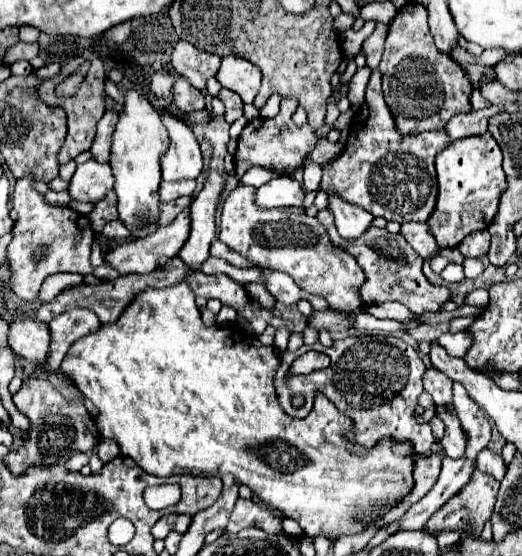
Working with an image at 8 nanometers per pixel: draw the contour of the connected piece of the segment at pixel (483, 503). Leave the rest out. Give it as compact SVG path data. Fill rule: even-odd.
M479 469L473 471L473 477L469 483L451 497L429 521L429 531L443 531L443 529L461 529L463 525L471 523L473 531L471 535L479 537L483 523L491 517L495 497L499 491L499 481L487 473L481 473Z

